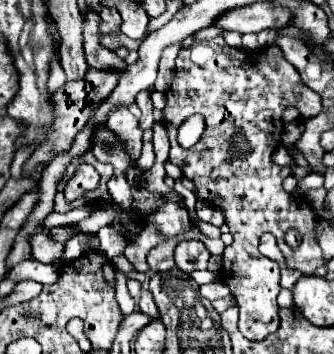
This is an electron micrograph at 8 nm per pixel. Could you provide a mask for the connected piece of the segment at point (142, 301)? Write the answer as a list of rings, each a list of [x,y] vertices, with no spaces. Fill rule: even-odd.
[[[143,288],[143,290],[141,290],[141,298],[139,298],[137,306],[139,306],[139,310],[141,310],[143,314],[149,314],[149,316],[155,316],[155,318],[157,318],[155,300],[153,300],[153,296],[151,296],[151,292],[149,292],[147,288]]]

